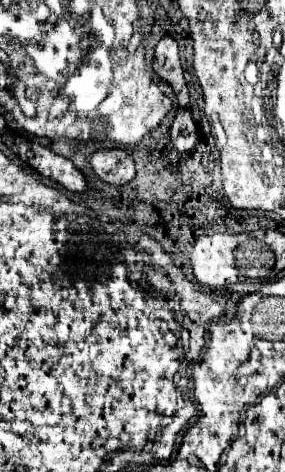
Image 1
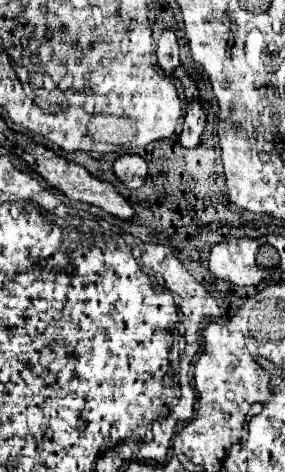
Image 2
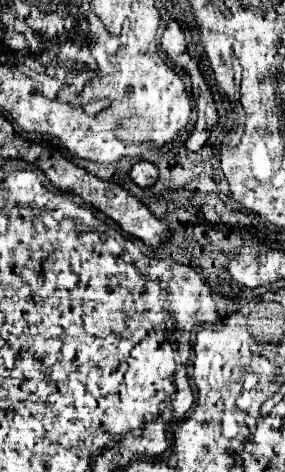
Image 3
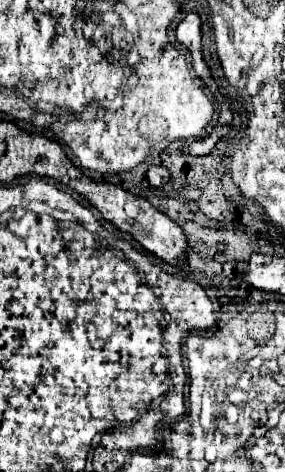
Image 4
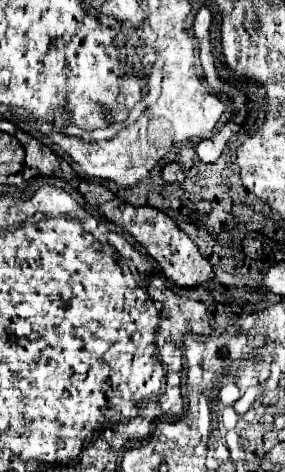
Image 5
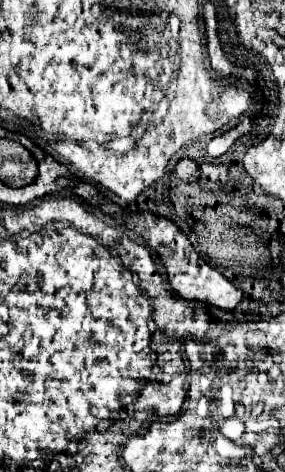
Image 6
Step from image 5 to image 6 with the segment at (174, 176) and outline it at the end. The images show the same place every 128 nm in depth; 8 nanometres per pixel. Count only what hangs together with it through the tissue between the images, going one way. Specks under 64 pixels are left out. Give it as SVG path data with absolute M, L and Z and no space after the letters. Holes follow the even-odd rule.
M184 158L182 160L182 166L176 166L176 176L184 182L192 182L192 180L198 180L200 178L200 168L196 164L196 160L192 158Z

